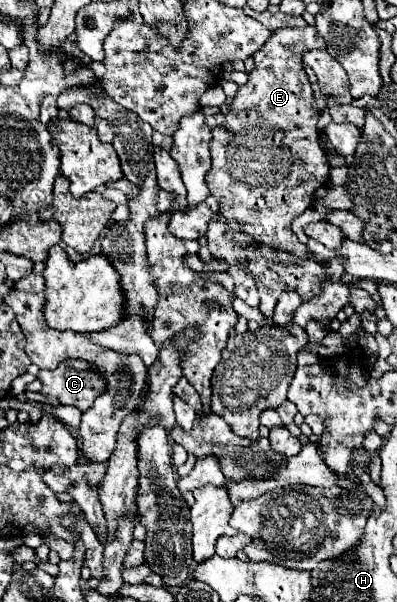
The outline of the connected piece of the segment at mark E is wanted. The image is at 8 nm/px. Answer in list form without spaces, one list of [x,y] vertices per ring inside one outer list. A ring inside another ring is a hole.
[[[313,25],[273,31],[273,37],[269,37],[269,41],[265,41],[265,45],[253,55],[255,69],[249,73],[247,85],[241,85],[237,95],[233,97],[225,121],[211,131],[213,165],[207,173],[207,185],[211,195],[219,201],[219,213],[227,219],[239,221],[241,229],[249,233],[255,241],[273,249],[287,251],[301,259],[309,259],[309,249],[293,235],[291,221],[315,203],[315,191],[319,187],[329,185],[331,165],[327,161],[327,153],[321,147],[317,133],[317,121],[321,117],[321,111],[317,109],[311,83],[299,61],[303,51],[323,47],[325,41]]]

